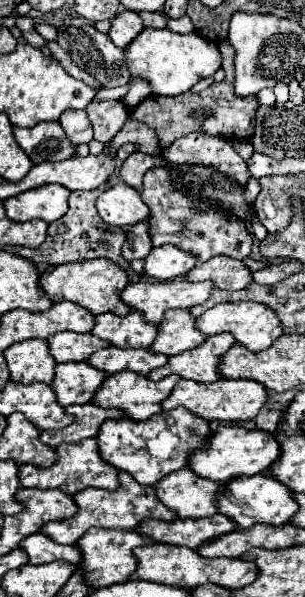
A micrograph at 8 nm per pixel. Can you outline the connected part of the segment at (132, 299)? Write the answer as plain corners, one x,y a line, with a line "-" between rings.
185,278
159,284
129,284
121,292
121,300
145,314
147,322
159,324
169,308
193,308
205,304
213,292
213,282
189,282

